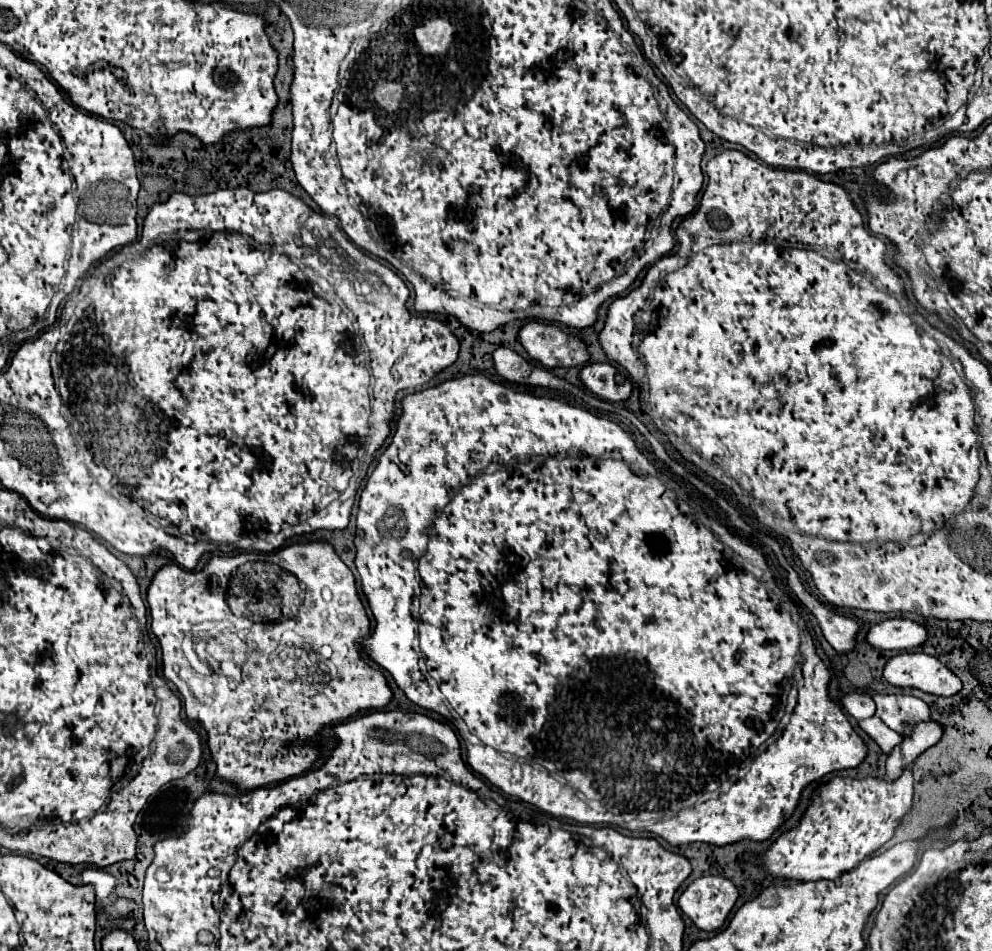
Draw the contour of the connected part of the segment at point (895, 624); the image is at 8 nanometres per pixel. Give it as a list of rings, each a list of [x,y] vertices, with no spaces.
[[[899,617],[873,625],[867,641],[877,649],[915,649],[927,641],[927,629],[917,621]]]

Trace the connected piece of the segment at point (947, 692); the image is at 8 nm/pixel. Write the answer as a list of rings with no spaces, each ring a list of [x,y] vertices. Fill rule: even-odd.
[[[901,653],[891,657],[883,675],[895,687],[913,687],[937,697],[951,697],[961,691],[961,679],[939,659],[925,653]]]

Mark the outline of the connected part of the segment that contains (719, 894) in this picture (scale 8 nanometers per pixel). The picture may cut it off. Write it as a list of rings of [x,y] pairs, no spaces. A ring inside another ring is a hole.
[[[719,875],[695,879],[679,897],[681,911],[703,931],[717,931],[727,921],[735,901],[737,887]]]

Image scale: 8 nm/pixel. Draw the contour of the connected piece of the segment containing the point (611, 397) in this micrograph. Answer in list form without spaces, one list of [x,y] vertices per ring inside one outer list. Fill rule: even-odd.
[[[589,363],[581,369],[581,381],[591,393],[607,401],[627,401],[633,391],[633,381],[623,373],[619,381],[617,375],[619,369],[611,363]]]

